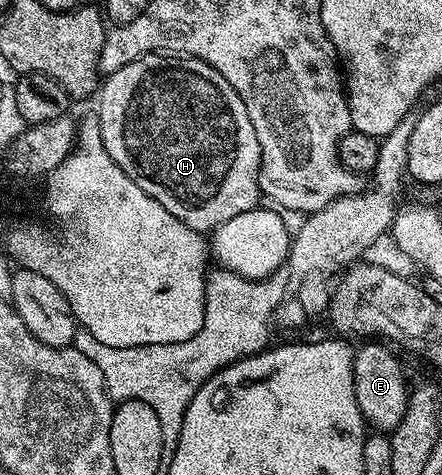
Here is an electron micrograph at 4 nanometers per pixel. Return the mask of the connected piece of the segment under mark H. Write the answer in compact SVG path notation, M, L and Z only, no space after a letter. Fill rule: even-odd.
M146 53L127 63L127 67L119 67L119 71L108 74L96 101L95 116L101 125L107 155L111 155L151 199L167 207L167 211L187 227L212 231L235 219L235 215L258 208L260 201L257 200L263 197L259 183L259 139L255 127L251 127L247 107L243 107L243 99L239 99L235 87L231 87L215 67L194 57Z

